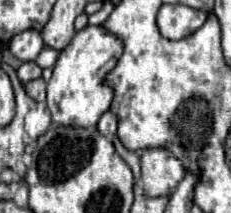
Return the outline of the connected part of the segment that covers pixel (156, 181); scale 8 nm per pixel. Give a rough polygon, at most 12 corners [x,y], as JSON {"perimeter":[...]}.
{"perimeter":[[165,148],[141,154],[149,196],[171,194],[185,174],[181,158]]}

